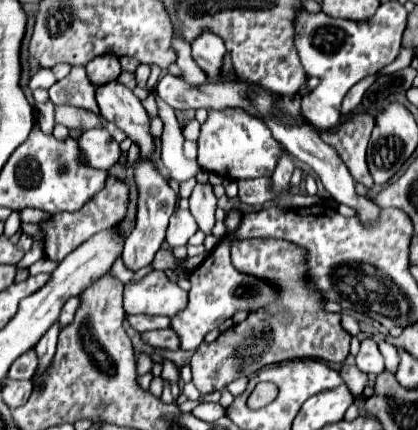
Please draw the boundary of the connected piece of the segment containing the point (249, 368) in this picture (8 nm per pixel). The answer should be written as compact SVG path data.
M243 239L243 241L233 243L231 259L233 259L233 265L235 265L237 271L251 273L255 277L269 279L269 281L277 283L281 287L281 297L271 307L249 313L249 317L243 323L223 331L217 341L213 341L209 345L201 345L195 351L195 355L191 357L193 385L199 389L201 395L225 389L227 383L235 381L243 373L249 377L265 365L287 361L287 359L313 357L313 359L321 359L321 361L327 361L327 363L343 363L345 361L345 357L349 353L351 335L341 327L341 315L323 311L321 295L317 295L315 291L309 291L311 287L305 283L305 265L303 265L303 259L301 259L301 249L297 245L291 245L291 243L281 241L281 239Z

